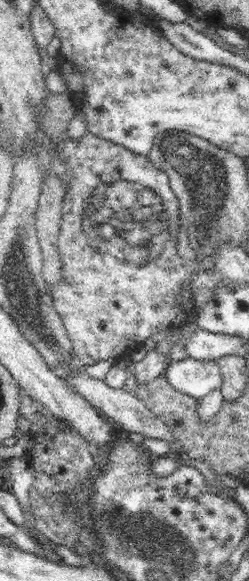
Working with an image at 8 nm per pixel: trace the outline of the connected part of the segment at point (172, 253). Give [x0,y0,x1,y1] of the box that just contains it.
[48,133,214,371]

